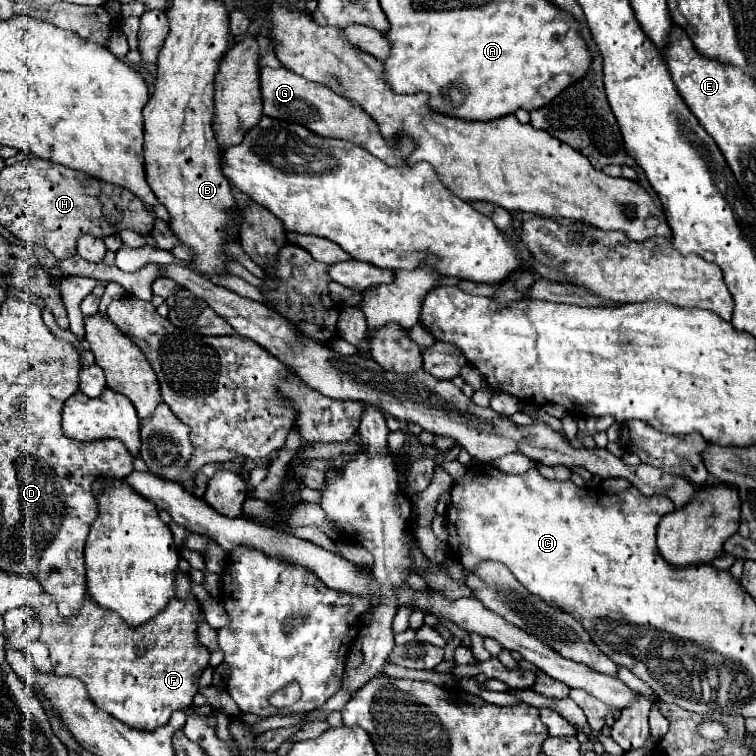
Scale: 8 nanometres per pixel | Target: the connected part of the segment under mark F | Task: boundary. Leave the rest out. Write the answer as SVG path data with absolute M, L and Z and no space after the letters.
M175 572L175 596L169 600L161 616L149 620L149 624L141 624L141 628L129 628L117 612L109 612L97 606L87 596L85 604L79 608L79 614L63 618L57 612L55 602L41 604L35 608L39 620L43 624L43 640L51 652L51 664L57 676L73 676L79 678L91 696L91 700L101 708L107 710L111 716L121 720L127 726L137 730L155 730L165 726L175 710L187 710L193 704L193 696L197 694L197 680L201 678L203 670L209 664L209 650L197 638L197 628L201 624L199 602L191 592L191 574L189 572Z

